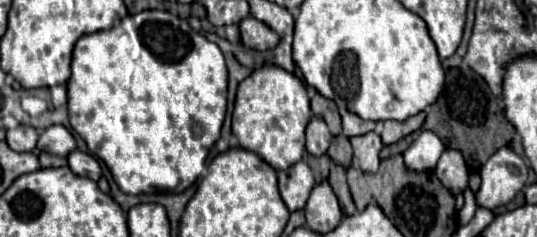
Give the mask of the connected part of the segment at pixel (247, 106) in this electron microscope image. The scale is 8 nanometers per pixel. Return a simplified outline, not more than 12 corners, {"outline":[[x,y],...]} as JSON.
{"outline":[[270,64],[238,84],[232,132],[274,170],[304,156],[302,80]]}

